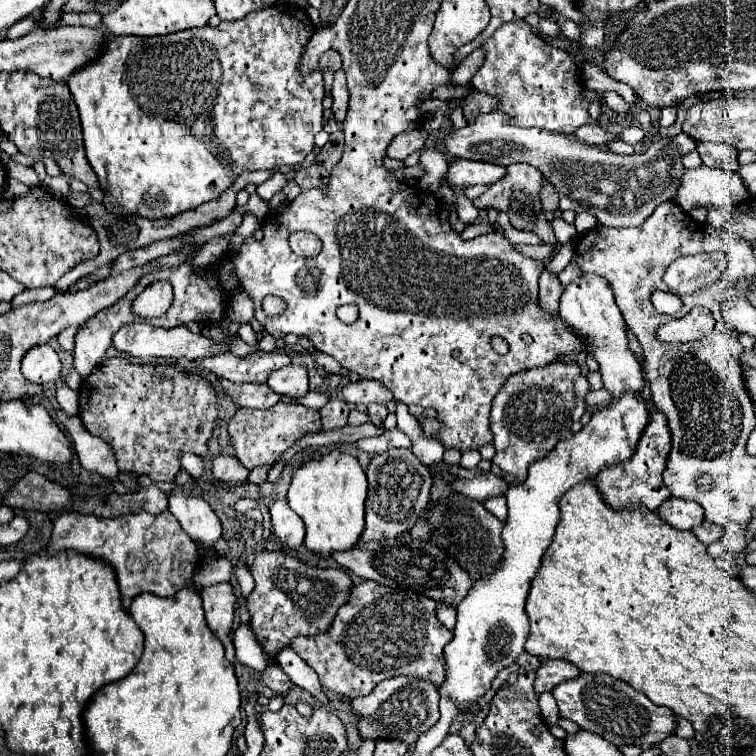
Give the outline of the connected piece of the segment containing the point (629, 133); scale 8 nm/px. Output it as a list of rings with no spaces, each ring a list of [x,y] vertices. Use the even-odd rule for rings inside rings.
[[[630,125],[630,127],[624,127],[624,131],[620,133],[620,139],[630,143],[630,145],[636,145],[636,143],[640,143],[644,139],[644,131],[640,127]]]

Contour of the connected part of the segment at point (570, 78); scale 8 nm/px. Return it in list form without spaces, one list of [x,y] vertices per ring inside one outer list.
[[[510,21],[494,31],[494,35],[482,45],[484,63],[472,77],[474,91],[494,95],[498,99],[496,111],[504,111],[512,125],[516,127],[540,127],[558,133],[574,133],[580,125],[588,121],[588,99],[582,97],[582,83],[578,79],[576,61],[562,49],[544,43],[538,35],[532,33],[526,21]]]

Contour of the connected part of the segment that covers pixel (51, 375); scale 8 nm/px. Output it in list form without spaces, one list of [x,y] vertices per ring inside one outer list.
[[[50,345],[32,347],[22,359],[24,379],[38,383],[38,385],[58,381],[60,369],[62,369],[62,363],[58,359],[58,353]]]

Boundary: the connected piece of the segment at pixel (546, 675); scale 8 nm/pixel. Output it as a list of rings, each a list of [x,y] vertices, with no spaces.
[[[546,659],[542,661],[542,665],[536,671],[536,683],[534,689],[536,693],[544,693],[544,691],[552,691],[558,683],[568,681],[578,677],[580,671],[578,667],[574,667],[568,661],[554,661],[554,659]]]

